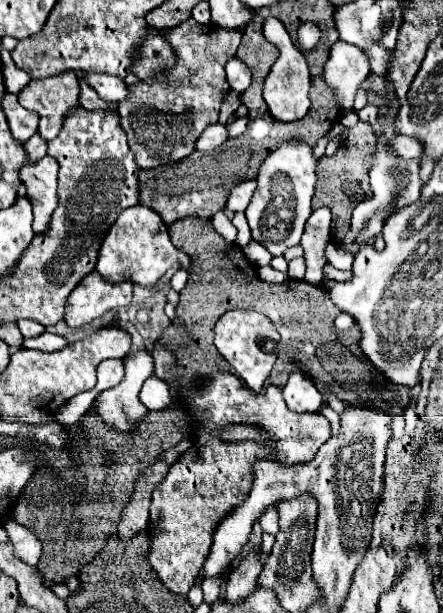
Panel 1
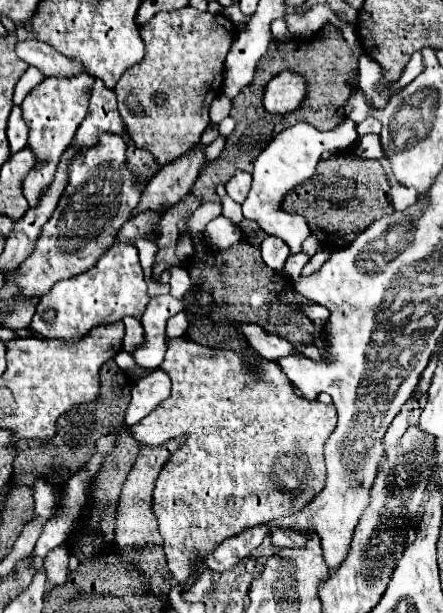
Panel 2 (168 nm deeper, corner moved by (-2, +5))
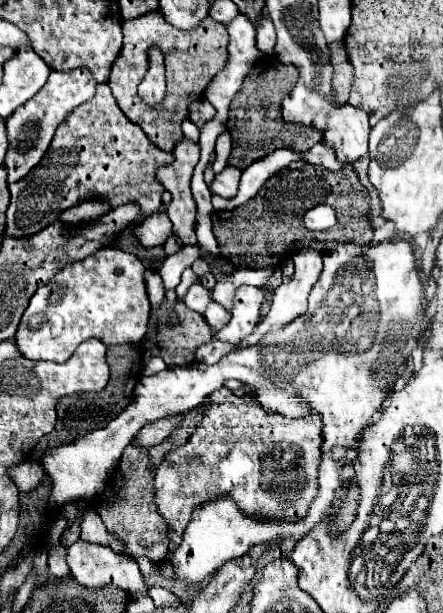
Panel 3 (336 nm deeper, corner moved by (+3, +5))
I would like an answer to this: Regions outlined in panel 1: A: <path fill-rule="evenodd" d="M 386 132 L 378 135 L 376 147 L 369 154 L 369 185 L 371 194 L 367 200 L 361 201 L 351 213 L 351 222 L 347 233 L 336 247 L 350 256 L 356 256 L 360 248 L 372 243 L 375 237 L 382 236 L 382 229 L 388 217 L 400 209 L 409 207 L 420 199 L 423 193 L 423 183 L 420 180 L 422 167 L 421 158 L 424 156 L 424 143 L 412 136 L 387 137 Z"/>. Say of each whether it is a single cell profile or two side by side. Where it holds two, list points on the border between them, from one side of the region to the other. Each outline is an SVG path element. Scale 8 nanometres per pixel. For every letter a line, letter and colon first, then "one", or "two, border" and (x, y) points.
A: two, border (390, 139), (390, 145), (401, 156), (418, 158), (420, 160)

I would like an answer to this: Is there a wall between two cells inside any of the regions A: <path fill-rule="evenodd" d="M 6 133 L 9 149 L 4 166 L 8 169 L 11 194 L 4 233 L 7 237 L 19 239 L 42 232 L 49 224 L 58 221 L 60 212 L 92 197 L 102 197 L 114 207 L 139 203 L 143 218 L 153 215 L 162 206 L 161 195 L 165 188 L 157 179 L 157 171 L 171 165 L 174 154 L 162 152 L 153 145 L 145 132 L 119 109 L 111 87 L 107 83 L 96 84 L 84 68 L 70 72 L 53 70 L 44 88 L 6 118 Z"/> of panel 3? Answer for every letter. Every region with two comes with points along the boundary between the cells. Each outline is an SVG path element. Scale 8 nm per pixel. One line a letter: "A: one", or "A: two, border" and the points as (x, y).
A: two, border (98, 85), (92, 97), (76, 107), (59, 125), (36, 165), (22, 178), (9, 184)

